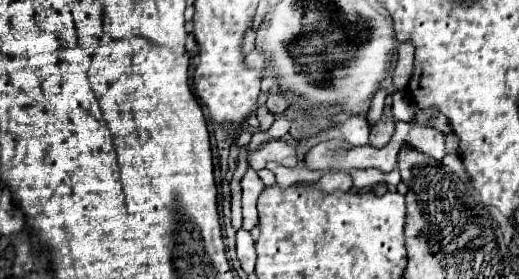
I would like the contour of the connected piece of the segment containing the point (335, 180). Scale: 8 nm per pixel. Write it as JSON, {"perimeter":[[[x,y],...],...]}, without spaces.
{"perimeter":[[[327,171],[319,181],[317,185],[325,191],[325,193],[333,193],[333,191],[349,191],[353,187],[353,179],[349,173],[343,173],[343,171]]]}

